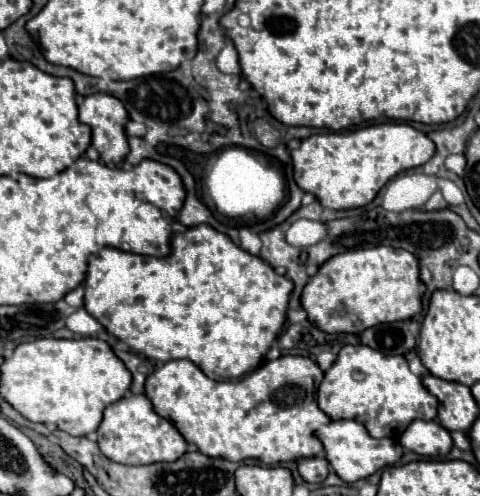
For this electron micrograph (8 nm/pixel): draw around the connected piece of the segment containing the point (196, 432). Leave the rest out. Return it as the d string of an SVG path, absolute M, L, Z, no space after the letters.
M282 355L274 361L266 361L248 373L242 381L214 381L208 379L198 365L188 359L168 361L160 365L146 379L146 397L152 401L154 411L172 421L180 435L198 447L200 453L208 457L224 457L228 461L258 459L266 465L276 465L284 461L296 461L306 457L316 457L322 453L322 443L314 437L314 431L330 421L326 413L318 409L316 389L324 377L322 369L308 357Z

